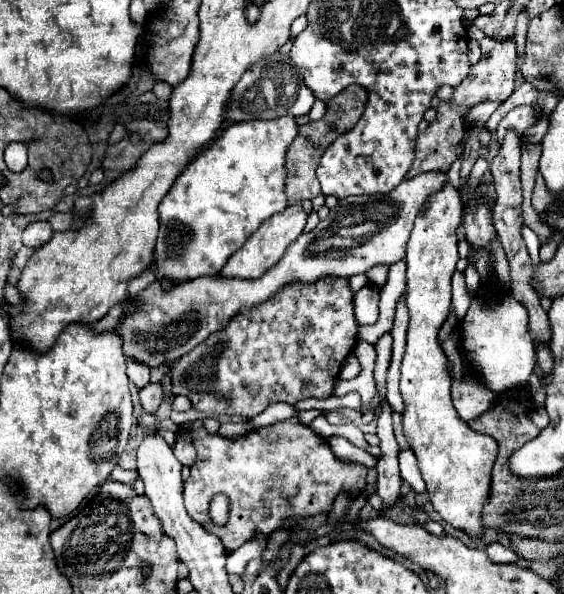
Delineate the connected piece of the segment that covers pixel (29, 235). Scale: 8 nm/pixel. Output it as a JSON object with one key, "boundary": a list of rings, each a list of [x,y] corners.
{"boundary":[[[35,221],[35,223],[29,223],[27,229],[23,231],[23,245],[37,249],[37,247],[49,243],[51,235],[53,235],[53,229],[51,229],[49,221]]]}

